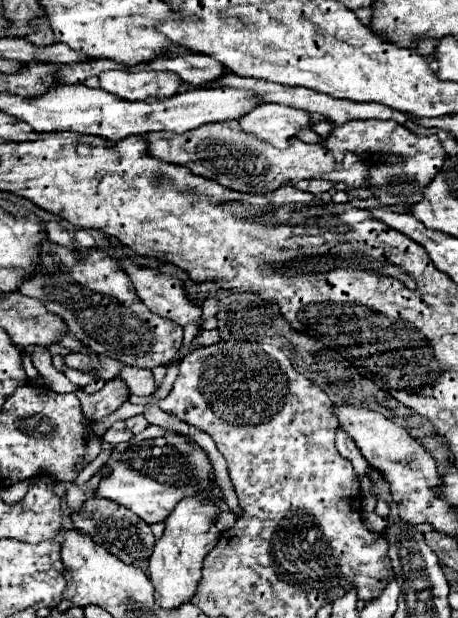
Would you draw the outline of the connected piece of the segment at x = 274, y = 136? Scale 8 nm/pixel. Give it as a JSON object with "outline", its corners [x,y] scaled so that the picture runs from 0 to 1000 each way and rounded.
{"outline":[[[574,168],[548,178],[539,191],[526,191],[522,201],[531,214],[583,227],[600,239],[622,239],[657,210],[679,207],[679,188],[666,178],[614,168]]]}

